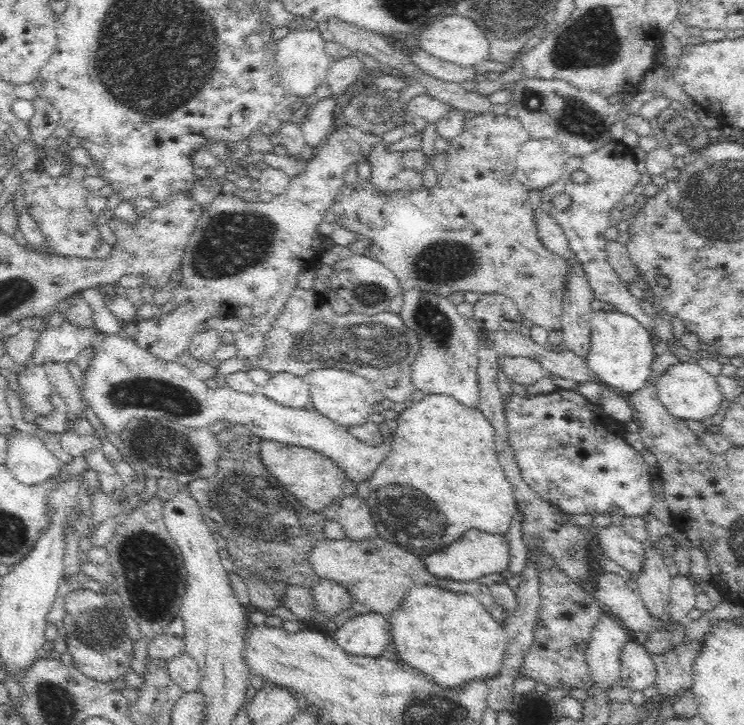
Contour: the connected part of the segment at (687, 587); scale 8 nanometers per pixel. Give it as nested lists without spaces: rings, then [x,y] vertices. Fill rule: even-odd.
[[[684,575],[672,577],[670,600],[668,600],[668,616],[679,623],[688,619],[688,612],[695,607],[695,596],[692,583]]]

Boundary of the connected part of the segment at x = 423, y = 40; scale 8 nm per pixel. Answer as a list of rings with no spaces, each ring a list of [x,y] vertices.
[[[453,11],[443,16],[446,16],[446,18],[436,18],[419,31],[416,37],[420,48],[428,52],[430,56],[462,67],[474,67],[489,59],[488,39],[476,22]]]

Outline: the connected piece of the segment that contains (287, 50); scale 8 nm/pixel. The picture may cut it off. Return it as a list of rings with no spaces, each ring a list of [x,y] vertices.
[[[312,24],[290,29],[288,34],[277,41],[275,64],[278,68],[280,83],[286,92],[299,97],[310,96],[321,83],[325,82],[332,64],[332,58],[325,52],[325,44],[325,34]]]

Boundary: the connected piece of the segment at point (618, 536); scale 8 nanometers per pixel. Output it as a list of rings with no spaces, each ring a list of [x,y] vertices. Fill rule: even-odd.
[[[614,525],[596,529],[595,536],[599,552],[610,557],[628,572],[640,572],[644,562],[644,543],[628,537],[621,527]]]

